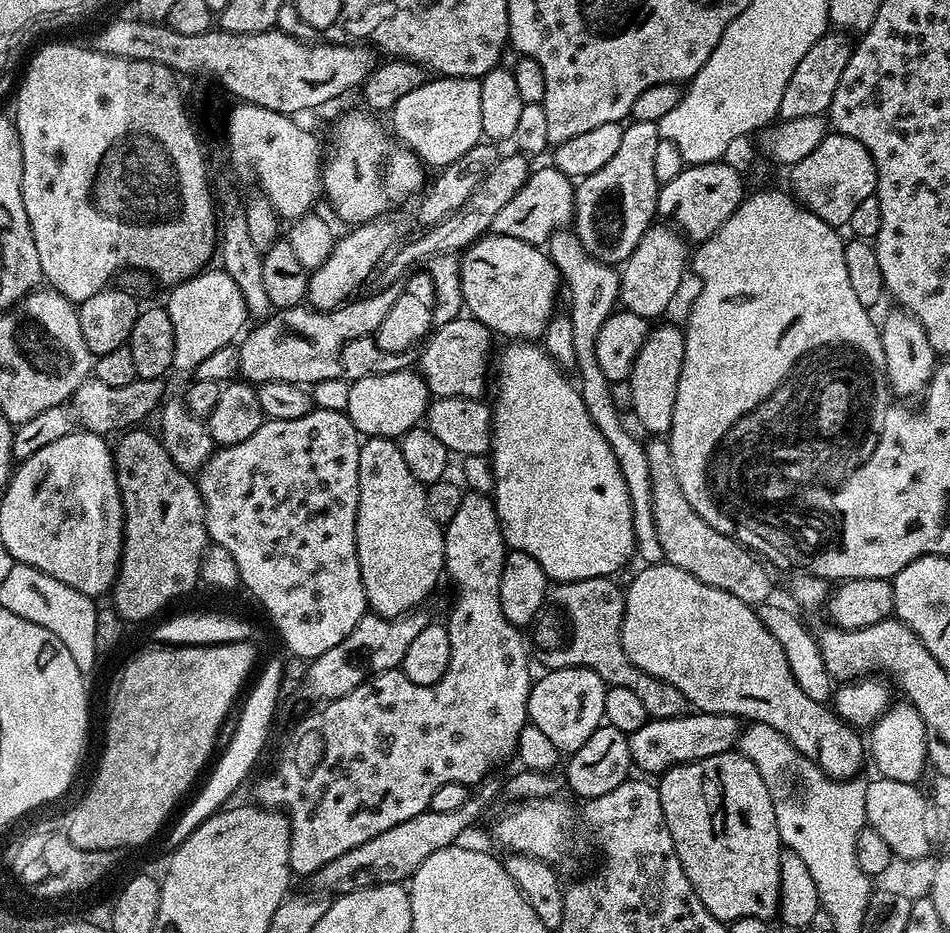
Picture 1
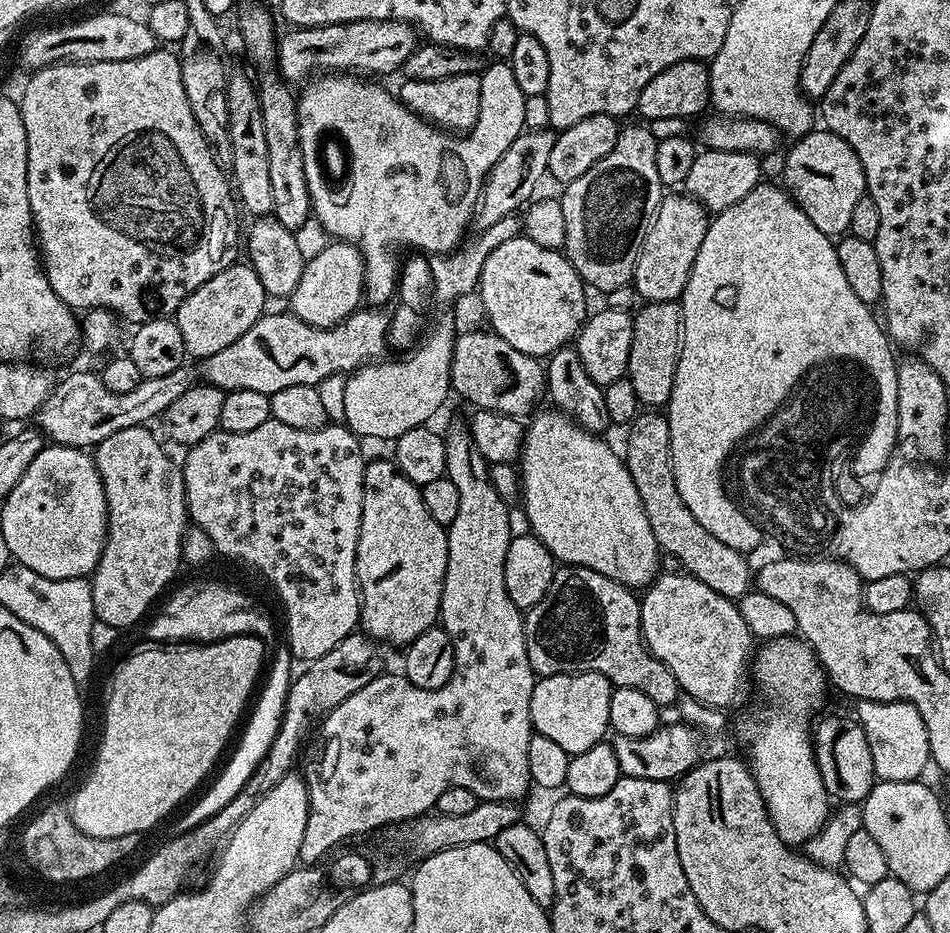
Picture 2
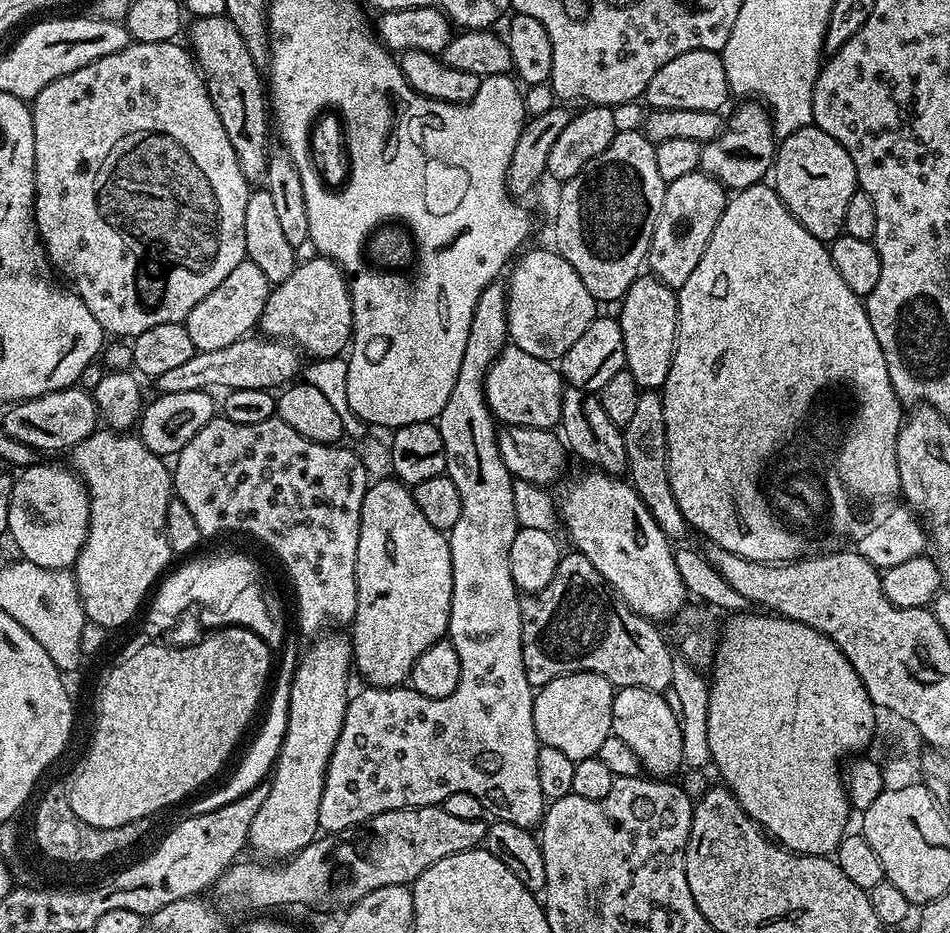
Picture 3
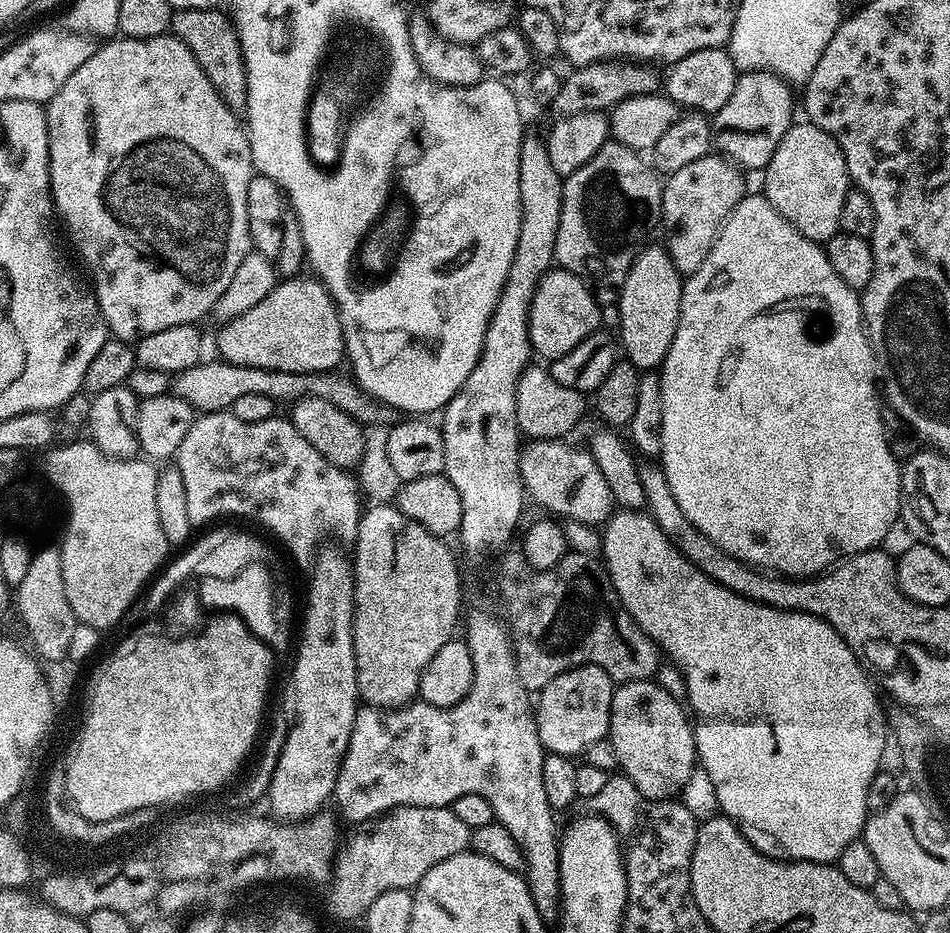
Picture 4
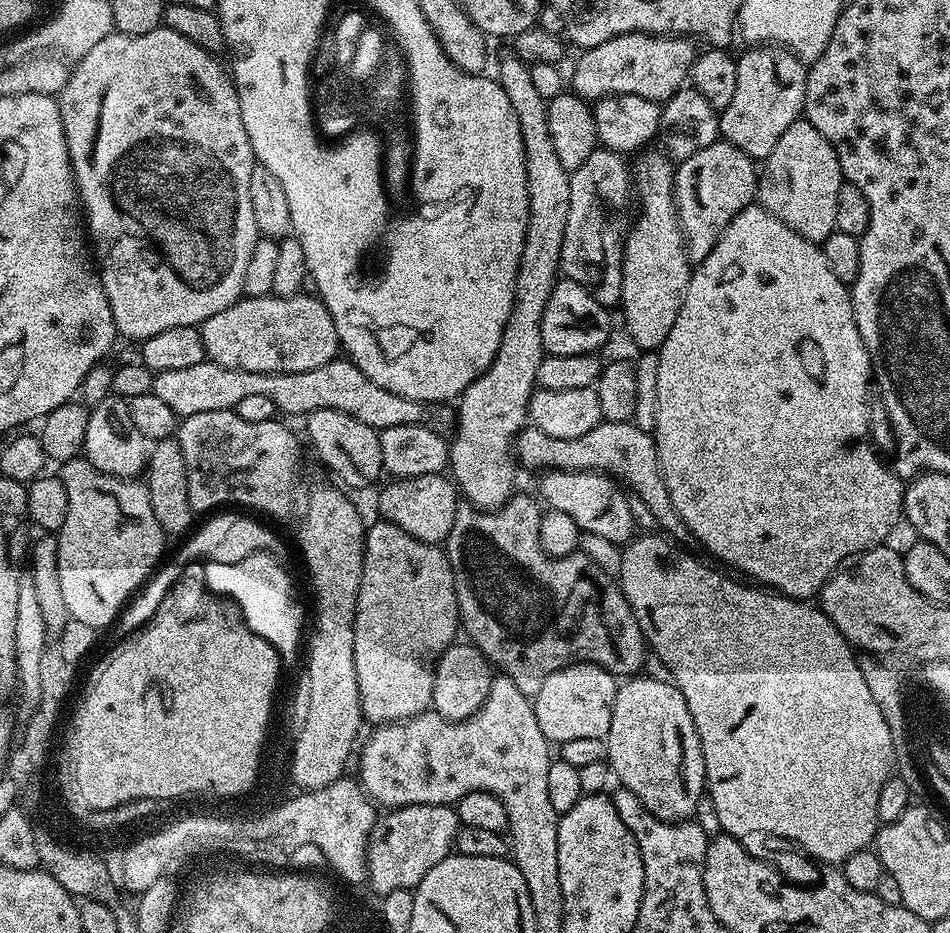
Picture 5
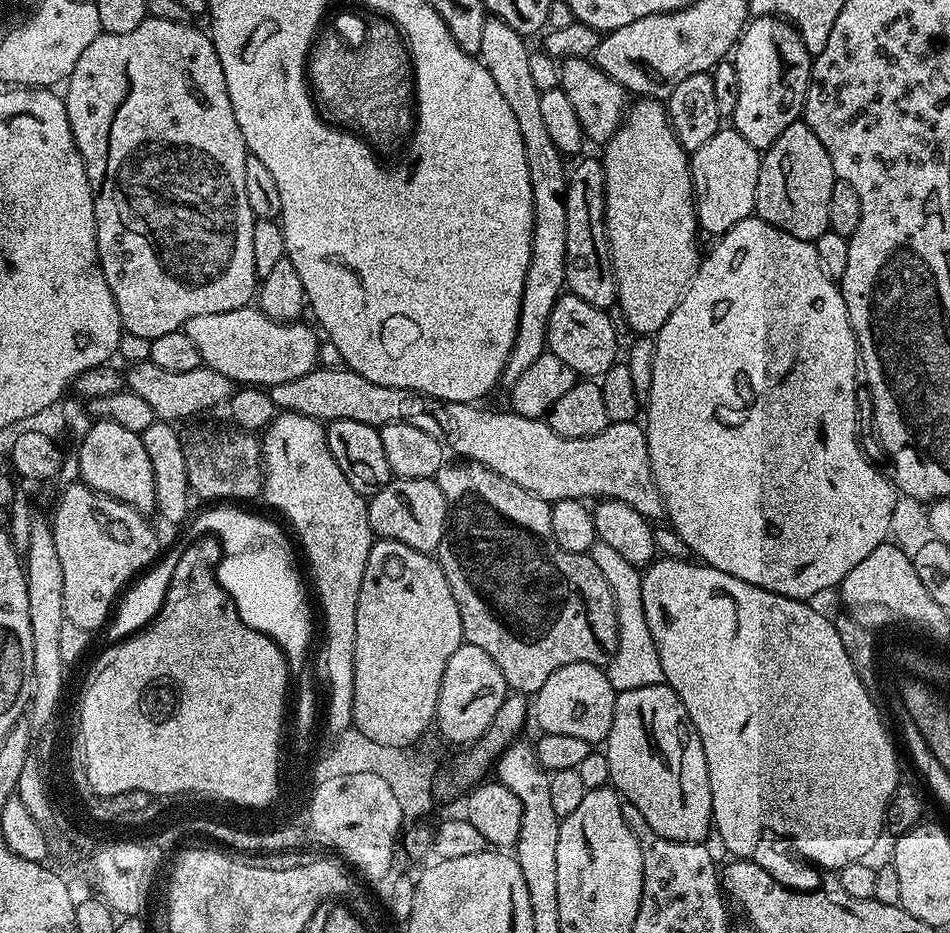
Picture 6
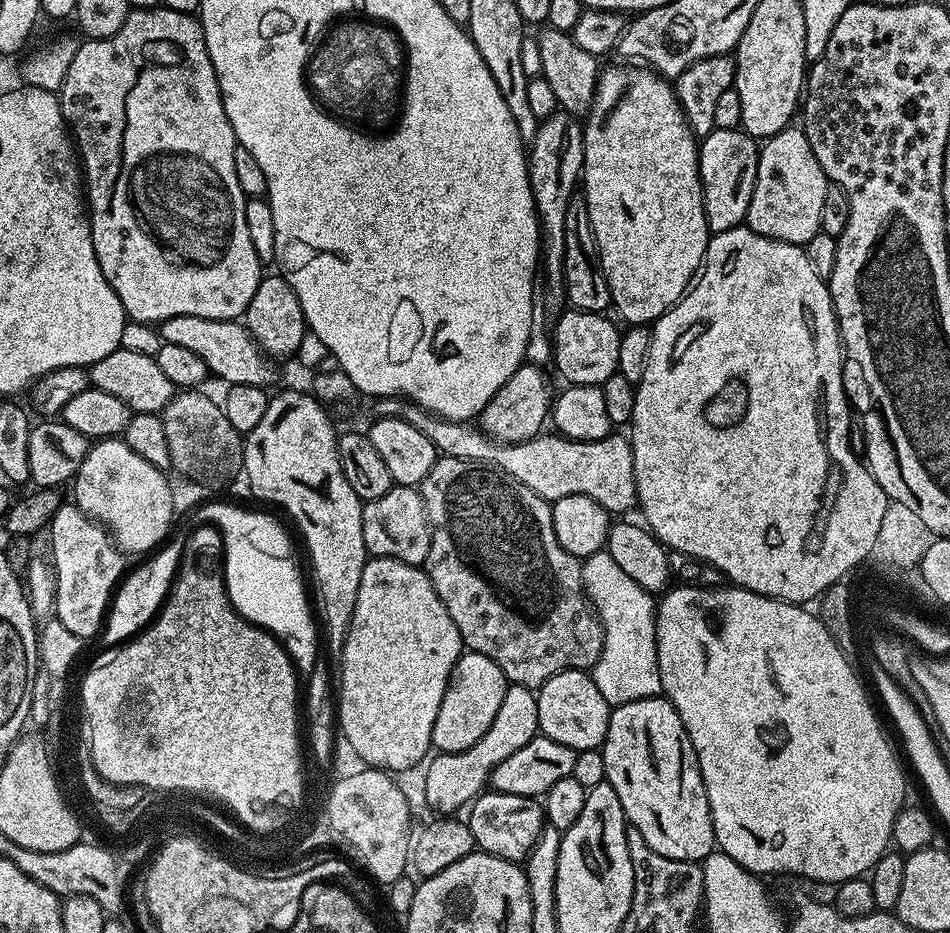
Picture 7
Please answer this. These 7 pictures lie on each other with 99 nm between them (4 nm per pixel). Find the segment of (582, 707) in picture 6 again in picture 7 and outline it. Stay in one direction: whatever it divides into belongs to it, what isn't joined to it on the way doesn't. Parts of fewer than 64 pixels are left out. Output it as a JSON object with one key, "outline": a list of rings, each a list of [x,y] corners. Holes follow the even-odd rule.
{"outline":[[[567,668],[565,672],[554,674],[535,693],[538,704],[539,731],[551,737],[562,746],[570,746],[577,752],[591,748],[599,749],[606,738],[610,705],[602,698],[595,680],[587,671]]]}

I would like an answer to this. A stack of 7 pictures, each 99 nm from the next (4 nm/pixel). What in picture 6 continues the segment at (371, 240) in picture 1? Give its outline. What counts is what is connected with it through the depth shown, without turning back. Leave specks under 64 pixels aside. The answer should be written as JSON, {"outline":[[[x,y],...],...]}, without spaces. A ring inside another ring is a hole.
{"outline":[[[256,306],[226,310],[222,314],[198,314],[198,318],[190,318],[190,322],[184,324],[182,331],[190,342],[194,342],[201,365],[218,374],[226,374],[226,378],[230,378],[236,386],[255,386],[267,390],[275,384],[302,378],[302,374],[311,372],[318,364],[316,355],[320,352],[320,344],[316,341],[315,331],[312,333],[304,322],[272,320]]]}

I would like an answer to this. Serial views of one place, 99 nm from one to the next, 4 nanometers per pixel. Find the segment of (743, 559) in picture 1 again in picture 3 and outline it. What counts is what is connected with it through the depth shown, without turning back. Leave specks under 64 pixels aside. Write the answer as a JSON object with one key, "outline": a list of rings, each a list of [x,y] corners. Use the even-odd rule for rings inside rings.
{"outline":[[[641,391],[636,413],[626,422],[623,429],[628,463],[626,476],[633,490],[642,498],[642,502],[650,510],[654,522],[667,534],[669,540],[680,542],[690,532],[688,519],[682,514],[678,502],[674,498],[674,490],[670,490],[670,470],[668,469],[668,443],[666,442],[666,410],[664,398],[659,391]]]}

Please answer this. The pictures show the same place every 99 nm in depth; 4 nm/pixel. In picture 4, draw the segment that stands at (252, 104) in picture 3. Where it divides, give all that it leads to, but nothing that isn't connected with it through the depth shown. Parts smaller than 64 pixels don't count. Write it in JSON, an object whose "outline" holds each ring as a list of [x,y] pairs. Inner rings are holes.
{"outline":[[[220,8],[176,10],[172,14],[171,31],[188,47],[190,54],[198,58],[198,66],[206,70],[206,78],[210,78],[210,84],[218,90],[226,106],[243,109],[248,102],[246,62],[231,15]]]}

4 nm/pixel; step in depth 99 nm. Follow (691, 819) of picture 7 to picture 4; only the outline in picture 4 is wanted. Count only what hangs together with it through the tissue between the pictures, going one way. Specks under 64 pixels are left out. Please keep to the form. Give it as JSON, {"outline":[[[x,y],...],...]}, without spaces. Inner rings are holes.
{"outline":[[[655,679],[629,680],[621,683],[612,693],[612,709],[608,723],[607,739],[616,751],[619,771],[638,786],[642,794],[651,800],[671,800],[679,797],[680,791],[692,780],[692,771],[697,771],[696,734],[693,721],[681,701],[675,700]]]}

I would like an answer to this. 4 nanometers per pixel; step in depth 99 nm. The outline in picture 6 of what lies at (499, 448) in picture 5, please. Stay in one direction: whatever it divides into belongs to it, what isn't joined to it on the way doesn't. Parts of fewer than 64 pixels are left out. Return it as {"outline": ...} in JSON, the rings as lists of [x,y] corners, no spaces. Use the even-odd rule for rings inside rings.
{"outline":[[[499,18],[485,19],[482,26],[482,46],[478,53],[481,64],[490,70],[502,98],[514,110],[518,118],[518,130],[522,134],[522,146],[526,146],[526,166],[530,166],[530,186],[532,187],[532,253],[530,266],[526,270],[526,282],[522,290],[522,306],[518,318],[518,330],[510,358],[504,367],[502,377],[505,385],[511,386],[515,380],[522,378],[527,367],[546,351],[548,343],[548,319],[550,310],[554,310],[556,299],[565,291],[566,285],[566,168],[560,160],[561,149],[557,148],[554,138],[546,131],[542,119],[540,94],[530,78],[530,48],[526,46],[525,37],[513,30],[505,20]]]}

